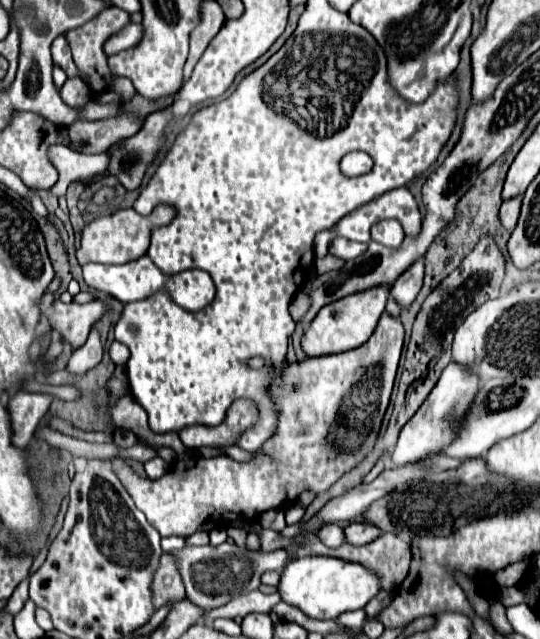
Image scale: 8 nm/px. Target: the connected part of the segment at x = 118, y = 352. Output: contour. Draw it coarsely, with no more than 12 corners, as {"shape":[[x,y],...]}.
{"shape":[[114,340],[111,345],[111,359],[115,365],[124,365],[129,349]]}

